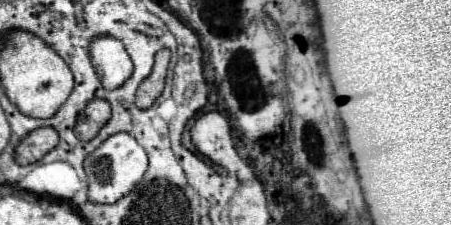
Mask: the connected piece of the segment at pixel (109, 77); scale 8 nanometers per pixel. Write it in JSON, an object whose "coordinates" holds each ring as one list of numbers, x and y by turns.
{"coordinates":[[96,35,92,39,90,59,106,89,122,85,132,75,132,61,124,45,110,35]]}

